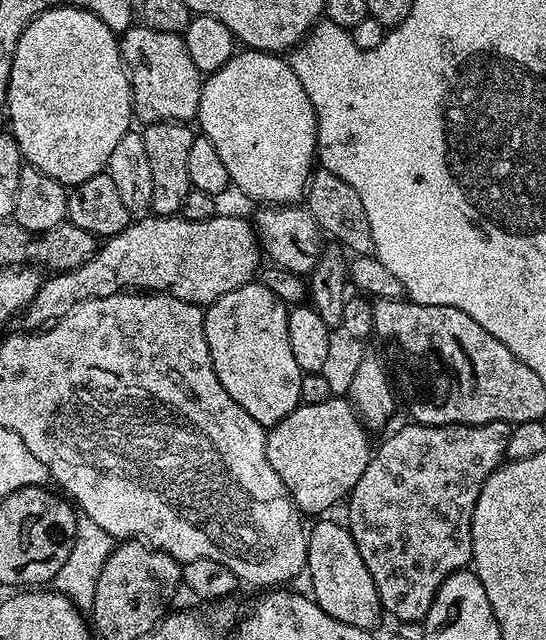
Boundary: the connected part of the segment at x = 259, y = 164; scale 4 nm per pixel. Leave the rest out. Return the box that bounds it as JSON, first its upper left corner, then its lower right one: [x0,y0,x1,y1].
[196,50,318,205]

